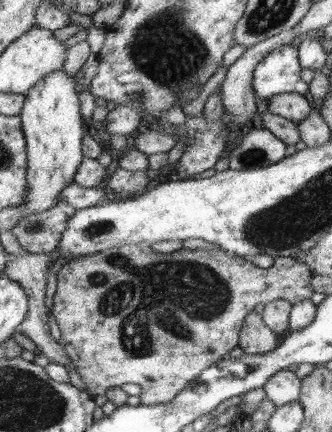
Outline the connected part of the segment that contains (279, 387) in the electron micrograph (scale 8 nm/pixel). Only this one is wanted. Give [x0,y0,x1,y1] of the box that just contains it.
[263,369,301,408]

